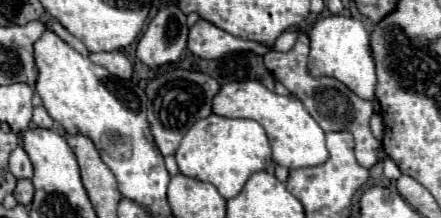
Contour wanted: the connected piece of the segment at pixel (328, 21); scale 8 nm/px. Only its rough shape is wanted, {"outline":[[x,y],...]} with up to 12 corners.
{"outline":[[346,16],[310,30],[310,76],[360,98],[376,86],[370,28]]}

